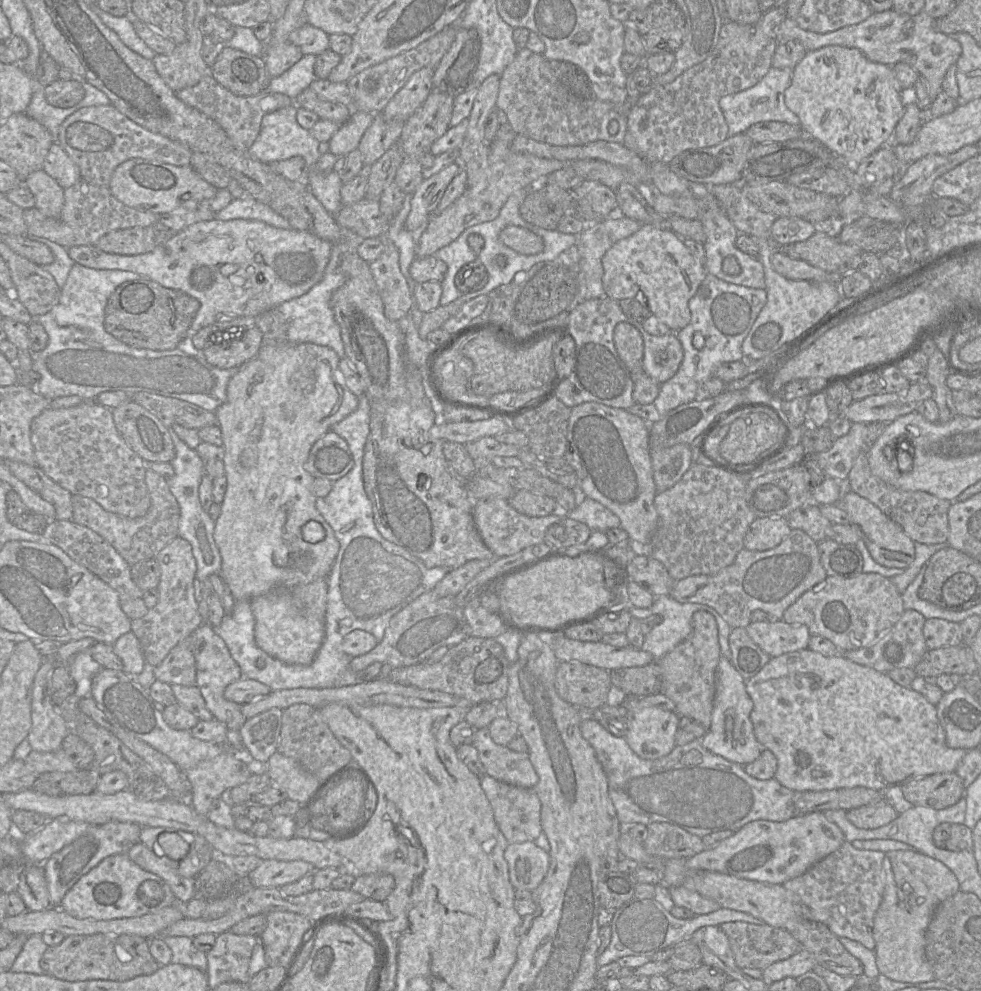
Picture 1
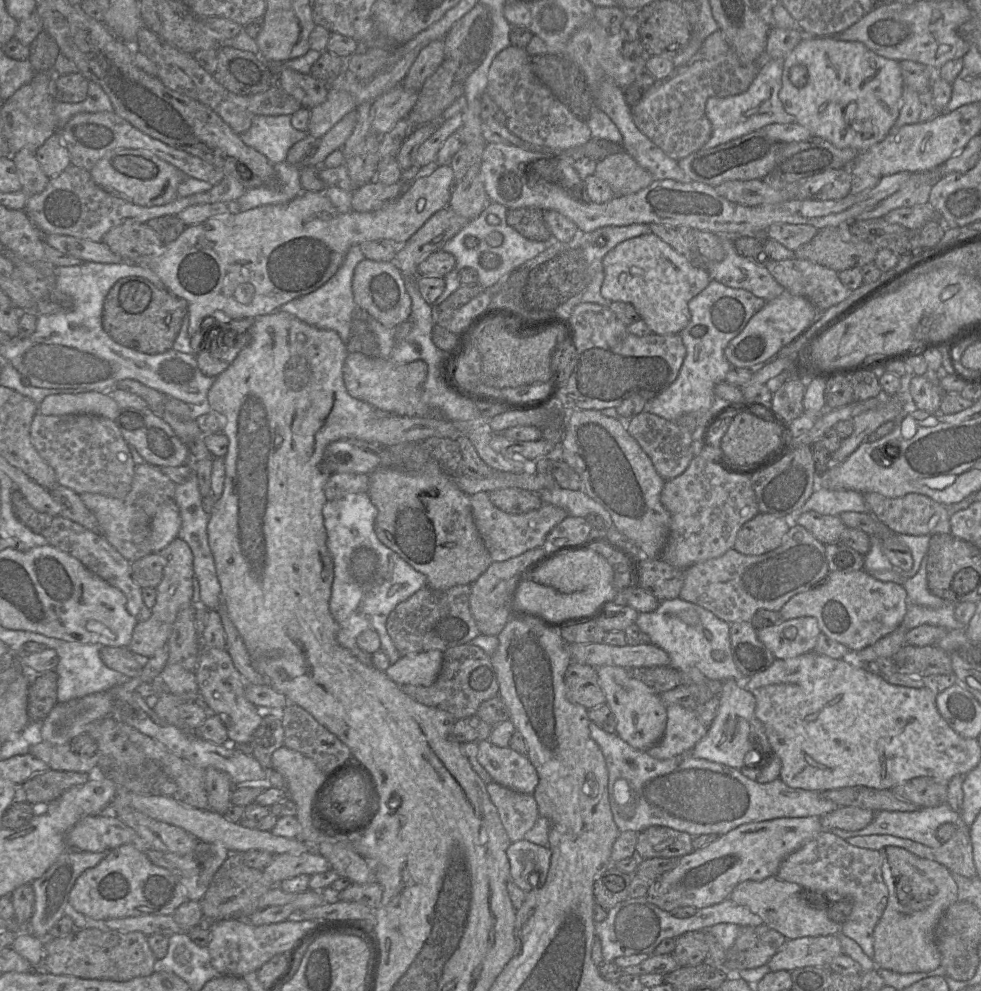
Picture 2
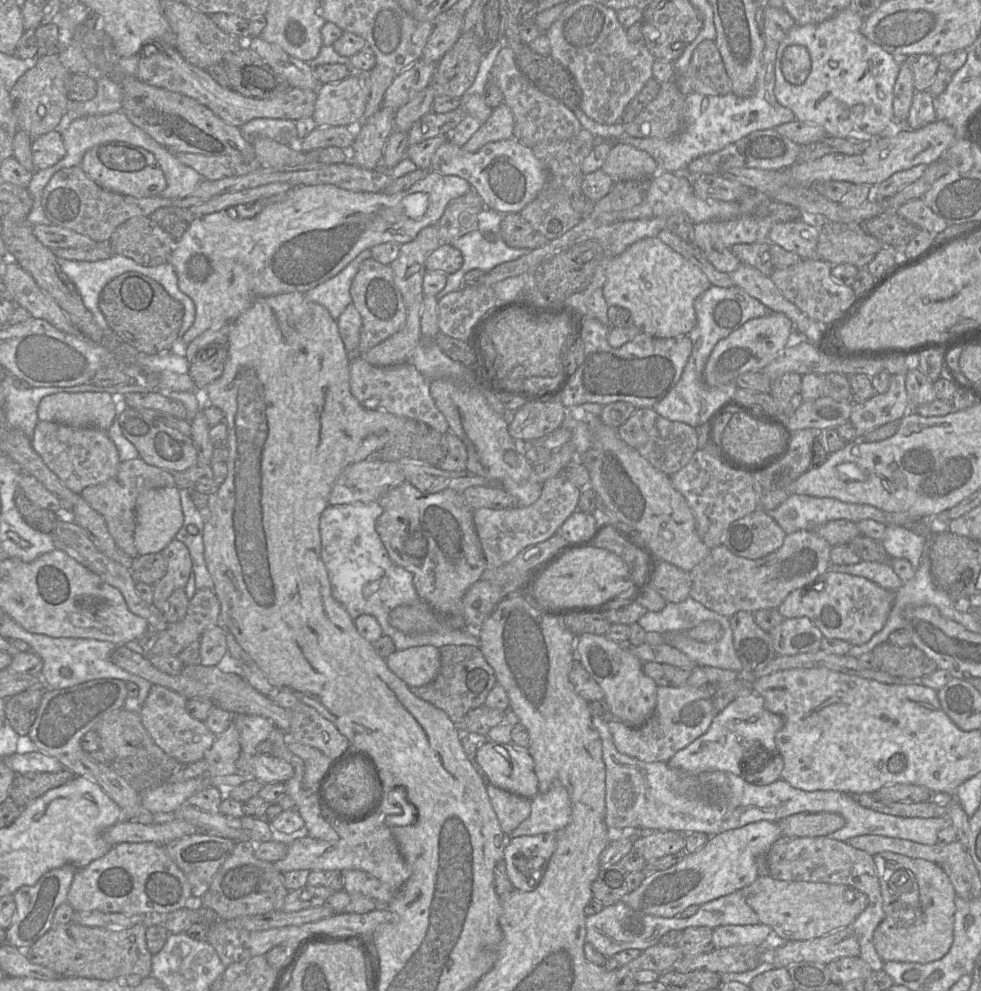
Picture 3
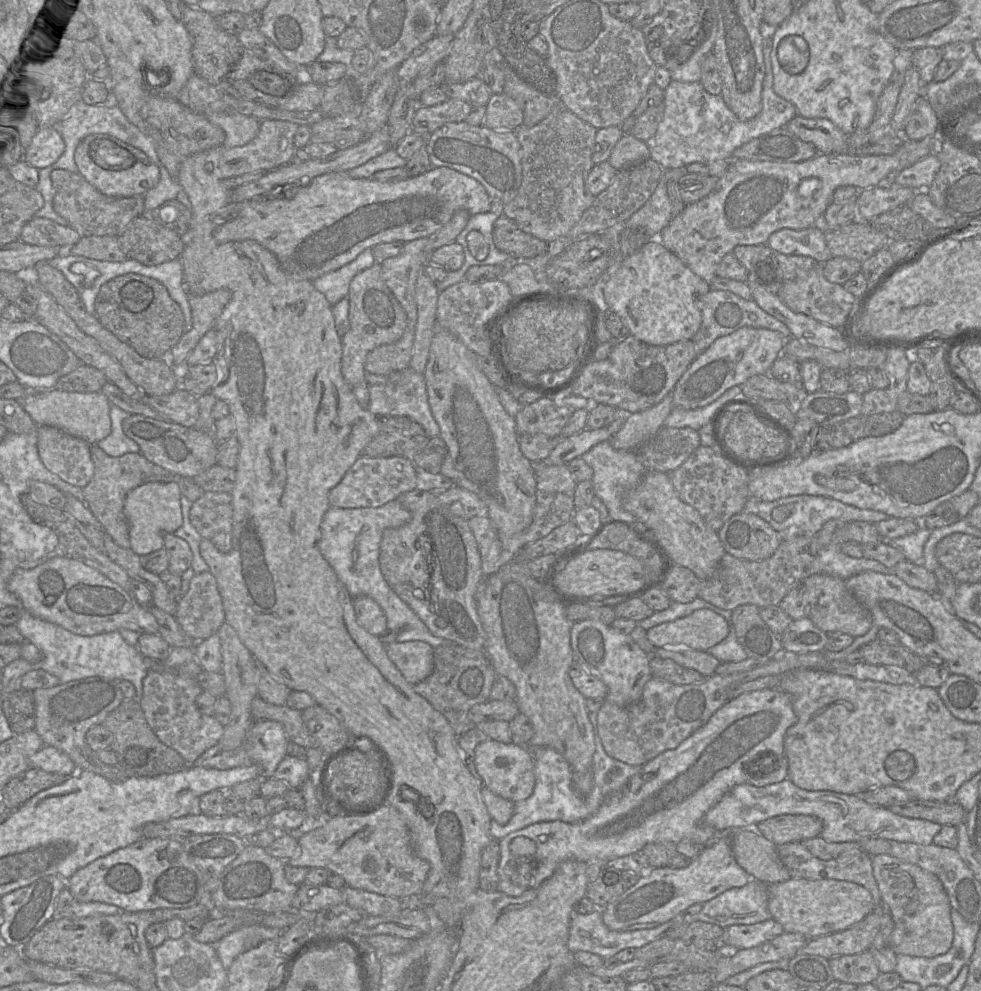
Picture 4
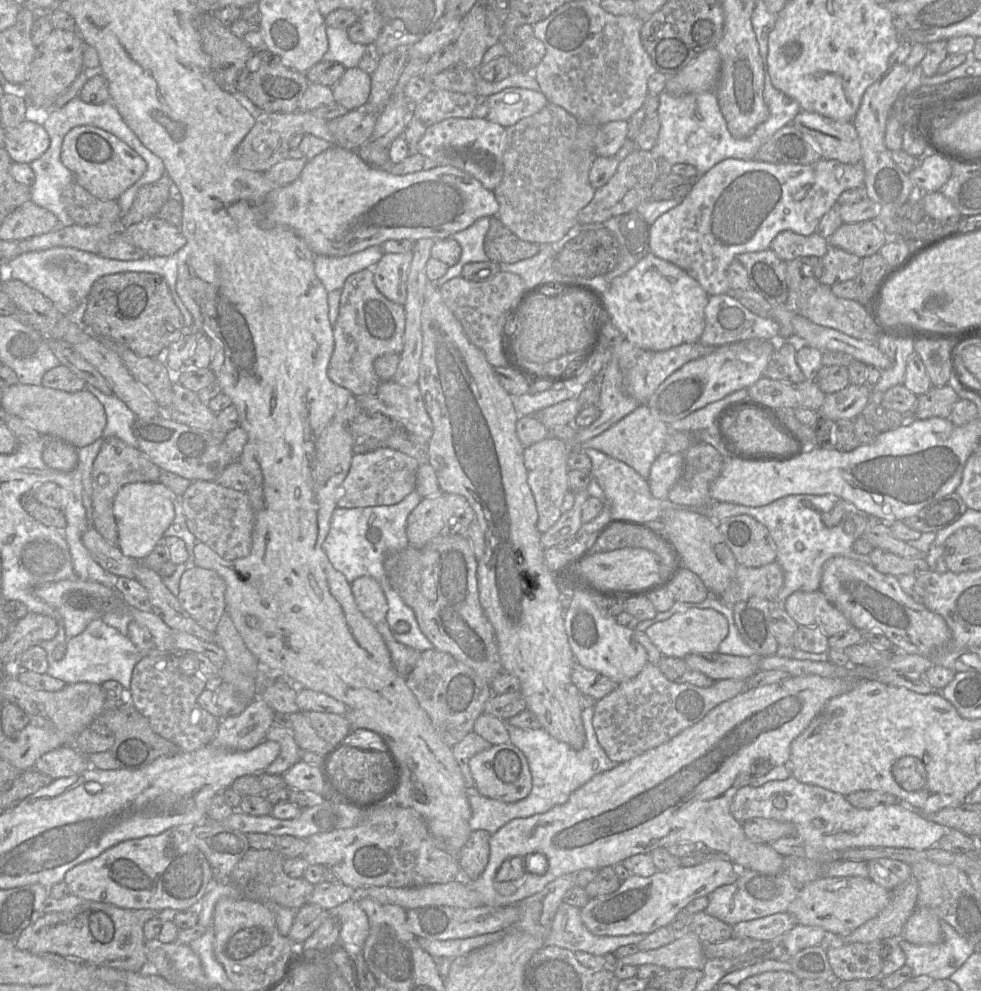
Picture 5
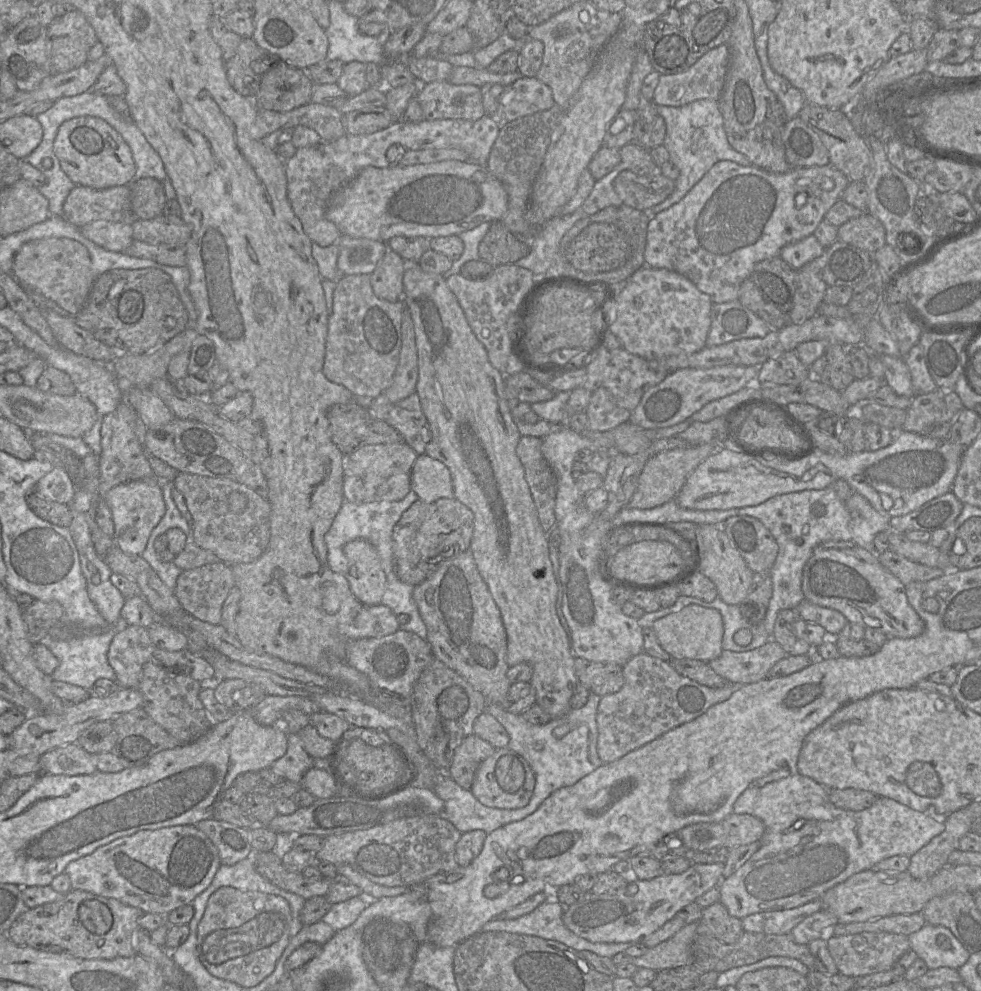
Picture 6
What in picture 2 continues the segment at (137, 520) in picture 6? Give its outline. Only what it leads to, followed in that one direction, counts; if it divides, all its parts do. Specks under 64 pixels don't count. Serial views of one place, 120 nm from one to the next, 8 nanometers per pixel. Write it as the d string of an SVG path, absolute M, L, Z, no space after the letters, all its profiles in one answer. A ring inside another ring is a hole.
M175 500L160 506L151 523L153 553L160 552L177 537L181 524L180 510Z

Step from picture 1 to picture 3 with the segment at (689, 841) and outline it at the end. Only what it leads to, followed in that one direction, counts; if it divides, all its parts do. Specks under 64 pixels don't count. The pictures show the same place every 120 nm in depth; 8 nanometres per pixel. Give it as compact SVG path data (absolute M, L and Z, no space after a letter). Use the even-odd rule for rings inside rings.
M655 830L640 833L634 840L633 850L648 863L670 854L685 852L685 844L686 834L669 830Z

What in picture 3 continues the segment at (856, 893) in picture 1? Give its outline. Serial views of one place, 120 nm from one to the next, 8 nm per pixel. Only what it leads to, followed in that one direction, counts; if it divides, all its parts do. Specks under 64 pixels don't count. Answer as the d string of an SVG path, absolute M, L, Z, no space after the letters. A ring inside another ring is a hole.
M781 837L767 853L769 876L783 881L806 881L814 883L843 884L855 888L868 897L868 906L855 919L852 927L860 945L860 958L872 971L881 971L884 961L874 947L874 932L885 917L881 888L874 858L867 852L856 849L845 841L818 837Z

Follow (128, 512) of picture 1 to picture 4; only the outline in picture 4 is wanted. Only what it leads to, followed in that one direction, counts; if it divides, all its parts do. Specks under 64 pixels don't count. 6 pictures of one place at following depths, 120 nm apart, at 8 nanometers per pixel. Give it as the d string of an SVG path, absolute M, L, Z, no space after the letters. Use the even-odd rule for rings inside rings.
M39 425L37 433L39 457L47 469L69 484L85 487L94 475L92 445L53 426Z

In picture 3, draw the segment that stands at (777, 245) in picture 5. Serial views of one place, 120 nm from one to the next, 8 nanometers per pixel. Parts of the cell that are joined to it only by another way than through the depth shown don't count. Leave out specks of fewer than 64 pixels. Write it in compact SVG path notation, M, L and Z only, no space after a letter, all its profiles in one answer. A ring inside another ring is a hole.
M802 219L776 223L769 232L768 242L798 254L803 259L818 259L818 227Z

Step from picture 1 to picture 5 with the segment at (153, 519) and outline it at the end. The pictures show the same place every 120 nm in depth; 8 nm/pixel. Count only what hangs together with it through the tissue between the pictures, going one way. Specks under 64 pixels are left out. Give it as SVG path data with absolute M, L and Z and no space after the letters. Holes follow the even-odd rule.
M117 437L104 439L92 468L92 526L111 545L118 547L118 528L113 501L118 490L136 482L159 482L161 469L138 448Z

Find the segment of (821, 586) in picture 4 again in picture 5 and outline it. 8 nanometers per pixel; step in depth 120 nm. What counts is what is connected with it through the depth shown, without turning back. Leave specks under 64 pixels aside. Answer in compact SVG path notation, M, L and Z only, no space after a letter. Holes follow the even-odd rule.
M820 591L792 593L783 608L798 625L820 628L828 637L852 627L848 619Z

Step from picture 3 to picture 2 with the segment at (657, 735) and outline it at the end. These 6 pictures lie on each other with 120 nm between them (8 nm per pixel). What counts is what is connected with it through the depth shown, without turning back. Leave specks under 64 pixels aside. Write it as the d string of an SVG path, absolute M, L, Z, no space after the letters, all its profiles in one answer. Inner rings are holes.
M677 704L667 707L667 725L662 739L646 752L656 759L668 759L693 747L705 736L708 727L696 716L694 710Z

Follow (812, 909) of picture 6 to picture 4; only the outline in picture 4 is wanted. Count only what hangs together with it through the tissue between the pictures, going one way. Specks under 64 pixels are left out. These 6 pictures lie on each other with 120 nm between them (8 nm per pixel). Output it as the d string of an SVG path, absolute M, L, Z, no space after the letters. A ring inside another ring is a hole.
M773 918L750 925L732 925L725 929L725 949L740 950L752 948L783 933L783 926Z

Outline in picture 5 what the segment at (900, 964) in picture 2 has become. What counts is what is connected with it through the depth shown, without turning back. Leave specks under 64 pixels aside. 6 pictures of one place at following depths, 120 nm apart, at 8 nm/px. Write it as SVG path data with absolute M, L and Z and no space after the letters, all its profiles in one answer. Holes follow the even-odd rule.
M918 907L906 921L901 938L915 945L932 945L944 940L939 917L928 908Z

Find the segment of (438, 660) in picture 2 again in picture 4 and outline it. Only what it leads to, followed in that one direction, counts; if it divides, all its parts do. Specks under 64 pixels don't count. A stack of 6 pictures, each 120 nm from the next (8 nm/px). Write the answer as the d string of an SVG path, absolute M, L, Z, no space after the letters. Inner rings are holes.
M395 641L385 645L385 650L411 685L423 681L433 672L434 648L424 641Z

